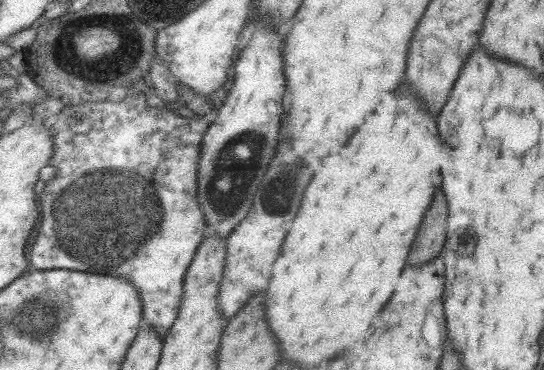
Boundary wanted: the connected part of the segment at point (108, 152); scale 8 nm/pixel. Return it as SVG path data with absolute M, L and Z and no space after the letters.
M127 92L125 98L119 98L116 102L101 102L100 111L89 111L88 117L93 121L91 129L85 134L74 134L67 120L70 110L64 108L52 120L47 121L54 132L56 153L49 165L58 169L55 178L45 182L45 189L40 194L40 202L43 202L43 220L39 228L37 242L33 246L31 254L31 266L37 270L53 270L53 268L65 268L69 270L91 270L99 274L119 275L131 279L140 290L144 304L144 318L147 327L155 327L155 330L162 334L162 337L169 334L169 330L178 320L179 311L182 308L182 301L186 296L186 278L191 263L198 253L202 241L209 232L210 222L204 213L199 196L199 159L202 157L202 144L206 138L207 131L210 129L210 123L213 115L194 115L194 117L185 118L179 115L174 109L167 110L162 106L148 106L146 96L137 96L135 92Z

